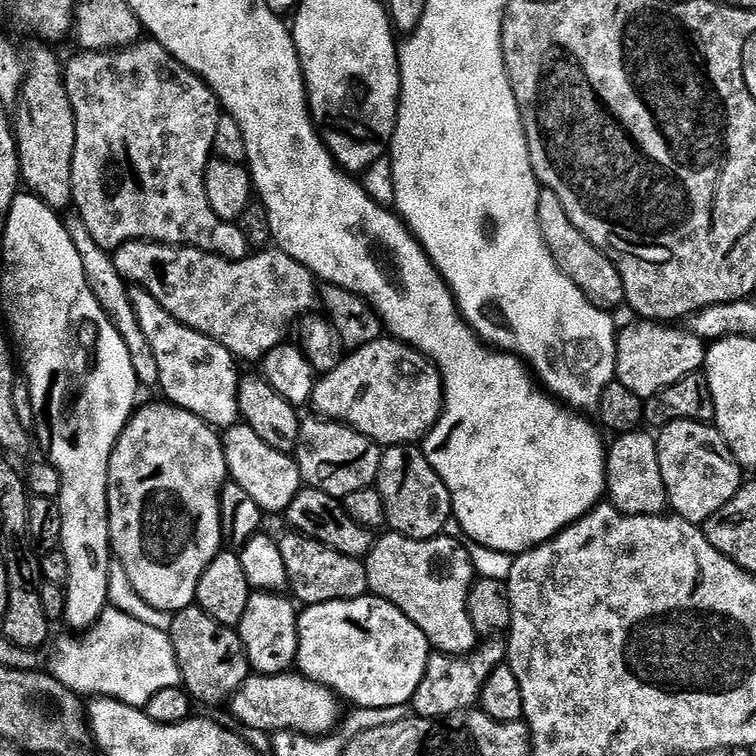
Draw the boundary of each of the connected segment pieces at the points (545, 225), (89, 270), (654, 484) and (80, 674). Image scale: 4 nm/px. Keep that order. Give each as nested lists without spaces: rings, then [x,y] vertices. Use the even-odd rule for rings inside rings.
[[[544,190],[538,198],[538,226],[544,235],[546,246],[550,254],[556,260],[556,265],[586,294],[586,298],[594,306],[605,310],[613,310],[619,304],[625,303],[624,283],[620,272],[613,262],[602,250],[598,250],[588,239],[577,230],[574,222],[566,214],[558,194]]]
[[[72,214],[72,217],[67,217],[66,223],[70,238],[82,258],[82,266],[86,270],[86,278],[88,285],[92,287],[92,293],[96,295],[98,302],[115,324],[118,334],[122,334],[126,342],[126,350],[130,350],[130,362],[134,362],[136,379],[144,386],[159,385],[158,361],[154,358],[154,350],[150,350],[150,342],[146,342],[146,334],[142,334],[142,326],[138,326],[138,318],[128,300],[129,285],[118,274],[112,261],[113,253],[109,249],[98,246],[98,242],[94,242],[90,230],[86,230],[86,222],[82,222],[80,215]]]
[[[637,430],[617,435],[606,452],[608,461],[607,499],[627,516],[659,516],[669,507],[666,482],[662,482],[662,466],[658,462],[657,437],[648,430]]]
[[[109,606],[81,636],[81,640],[62,641],[52,652],[50,675],[72,692],[88,698],[111,696],[123,704],[144,708],[158,690],[181,687],[180,667],[169,633]]]

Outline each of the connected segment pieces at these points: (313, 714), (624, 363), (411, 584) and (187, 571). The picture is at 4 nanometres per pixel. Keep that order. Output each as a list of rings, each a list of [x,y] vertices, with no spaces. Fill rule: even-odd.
[[[287,671],[277,676],[250,674],[246,682],[242,682],[242,686],[232,693],[231,704],[233,718],[256,732],[270,734],[289,730],[303,732],[308,736],[320,736],[333,729],[331,727],[336,722],[338,697],[326,686]]]
[[[643,318],[635,322],[637,324],[628,324],[625,328],[623,325],[616,337],[616,380],[626,386],[626,390],[634,390],[634,394],[646,401],[663,388],[703,369],[706,344],[693,332],[679,332],[676,329],[679,327]]]
[[[389,531],[375,541],[372,551],[366,557],[368,565],[368,591],[389,600],[422,634],[426,634],[429,645],[435,651],[447,652],[449,656],[463,656],[477,647],[478,634],[474,630],[474,622],[470,622],[468,613],[468,592],[474,583],[474,571],[471,554],[459,540],[446,535],[435,536],[433,540],[415,540],[409,536],[400,536],[397,532]]]
[[[159,403],[150,404],[146,408],[144,406],[137,407],[136,411],[132,413],[131,420],[125,426],[124,433],[121,434],[114,446],[108,467],[108,525],[115,559],[125,567],[126,575],[130,578],[134,590],[150,606],[156,607],[160,611],[178,613],[183,608],[190,608],[196,604],[198,582],[202,578],[206,566],[210,566],[210,562],[214,562],[214,558],[222,551],[223,544],[220,543],[225,543],[224,527],[220,521],[220,491],[224,489],[225,483],[229,479],[228,463],[224,453],[224,441],[217,429],[202,418],[176,407],[175,404]]]

